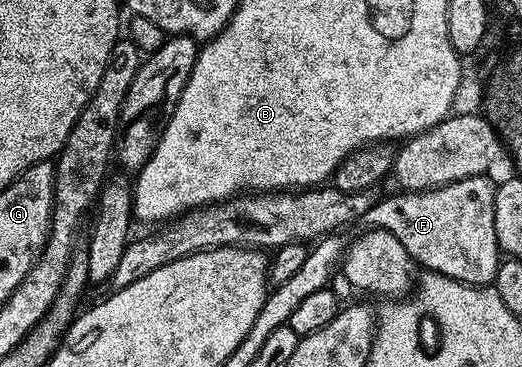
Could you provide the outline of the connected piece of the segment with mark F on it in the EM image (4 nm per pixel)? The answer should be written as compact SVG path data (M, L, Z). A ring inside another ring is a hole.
M489 175L473 176L472 178L464 178L460 182L452 182L445 184L439 188L432 188L428 192L404 192L399 191L398 196L390 196L387 200L379 199L365 214L364 220L370 228L382 228L385 232L391 232L396 238L400 238L400 246L404 246L404 250L408 250L408 254L414 259L415 265L421 266L428 272L439 272L448 278L458 280L461 284L469 284L471 286L490 286L493 285L496 278L496 270L500 263L500 253L498 243L496 242L496 210L494 209L494 189L495 181L490 181Z

